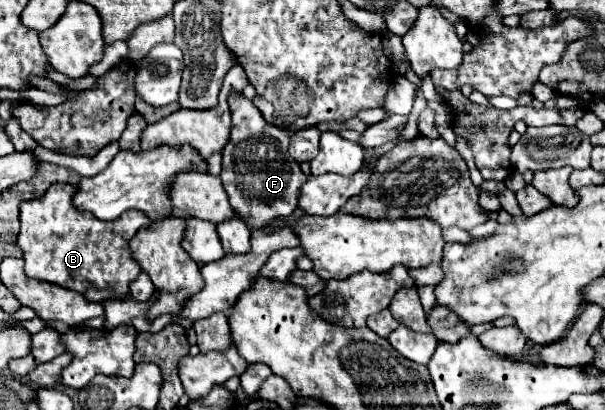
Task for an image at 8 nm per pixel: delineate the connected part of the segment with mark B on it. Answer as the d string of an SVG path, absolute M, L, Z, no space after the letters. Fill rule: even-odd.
M59 183L55 187L49 187L49 191L37 199L23 201L19 205L21 211L21 231L17 235L17 243L23 251L25 259L25 273L33 279L41 279L71 291L77 291L85 295L89 301L103 301L103 299L127 299L129 285L137 279L141 273L139 263L131 257L129 239L139 231L139 227L145 227L149 223L147 215L141 211L125 211L121 219L115 219L111 223L103 223L101 219L95 219L95 215L87 215L85 211L79 211L72 203L77 185Z

